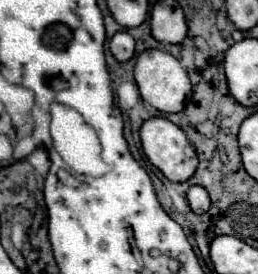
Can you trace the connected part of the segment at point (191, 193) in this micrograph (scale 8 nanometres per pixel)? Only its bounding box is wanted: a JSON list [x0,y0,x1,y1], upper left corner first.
[186,186,210,214]

